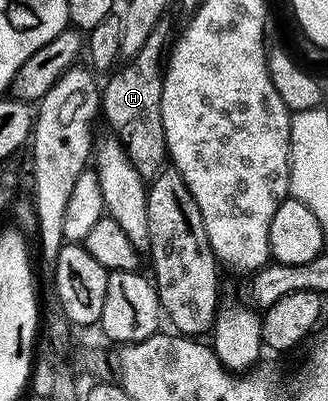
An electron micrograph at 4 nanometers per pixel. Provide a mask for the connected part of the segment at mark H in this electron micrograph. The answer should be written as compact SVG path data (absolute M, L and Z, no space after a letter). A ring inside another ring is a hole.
M164 18L161 22L157 22L157 26L153 26L152 32L149 33L145 46L141 46L141 50L136 56L130 57L126 61L127 64L116 67L110 73L108 84L104 83L101 88L101 116L107 119L107 124L114 137L123 144L123 148L127 151L129 159L132 160L133 166L140 172L144 178L153 178L164 167L165 161L168 159L167 143L165 142L165 134L163 133L163 123L161 122L161 94L163 93L163 76L159 72L159 59L163 56L163 47L167 44L167 39L171 36L170 19Z

